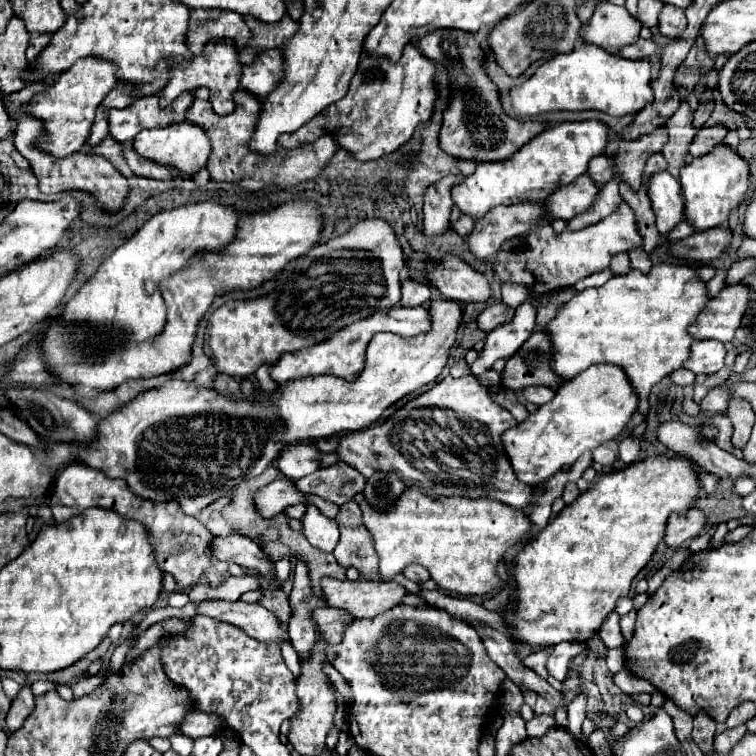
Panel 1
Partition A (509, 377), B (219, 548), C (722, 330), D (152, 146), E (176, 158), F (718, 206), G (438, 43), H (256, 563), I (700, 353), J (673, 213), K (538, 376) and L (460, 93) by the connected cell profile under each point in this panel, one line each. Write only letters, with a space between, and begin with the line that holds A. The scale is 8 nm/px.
A K
B H
C
D E
F
G L
I
J

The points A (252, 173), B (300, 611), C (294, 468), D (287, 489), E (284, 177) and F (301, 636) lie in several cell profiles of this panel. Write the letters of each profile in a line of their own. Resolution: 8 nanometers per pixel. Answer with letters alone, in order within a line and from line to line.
A E
B F
C
D

